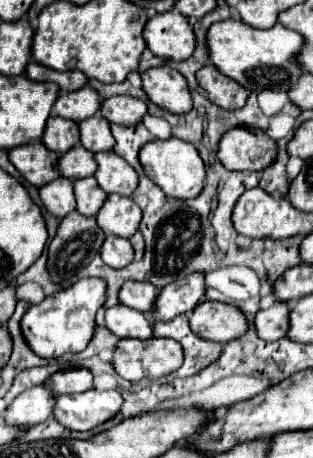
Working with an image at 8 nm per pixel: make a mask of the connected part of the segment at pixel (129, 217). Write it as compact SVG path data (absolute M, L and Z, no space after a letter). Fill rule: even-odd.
M110 194L96 214L96 222L100 224L104 234L114 234L120 238L130 238L142 220L142 210L132 198L124 198L118 194Z

